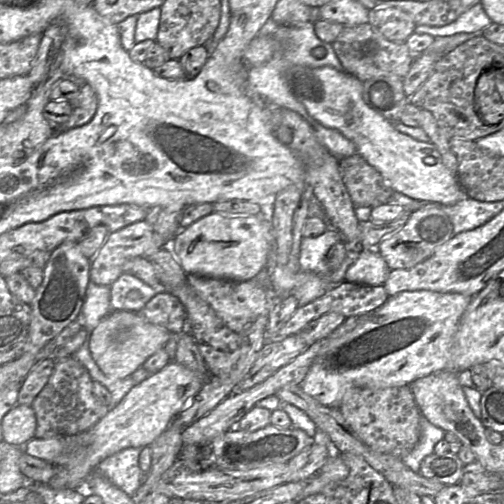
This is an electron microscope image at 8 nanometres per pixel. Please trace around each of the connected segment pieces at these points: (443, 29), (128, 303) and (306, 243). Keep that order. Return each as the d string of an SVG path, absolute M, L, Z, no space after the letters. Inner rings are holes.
M481 4L474 5L460 15L454 22L441 26L418 25L413 33L428 34L434 38L452 36L459 33L481 33L492 24Z
M129 273L121 274L110 287L112 310L139 312L151 298L160 293L155 288ZM132 290L139 291L141 294L140 298L135 300L128 299L128 293Z
M328 228L318 237L303 237L299 252L300 270L313 272L322 277L329 277L331 271L326 261L326 254L339 239L339 232L333 228Z

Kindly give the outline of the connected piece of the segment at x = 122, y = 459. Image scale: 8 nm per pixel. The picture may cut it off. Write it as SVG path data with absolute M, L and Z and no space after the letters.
M127 448L106 457L96 470L128 495L139 488L144 472L139 467L142 448Z

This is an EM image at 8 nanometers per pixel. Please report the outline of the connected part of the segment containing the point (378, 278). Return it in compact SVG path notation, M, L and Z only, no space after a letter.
M376 249L364 250L353 259L345 274L345 281L369 286L383 285L390 269Z

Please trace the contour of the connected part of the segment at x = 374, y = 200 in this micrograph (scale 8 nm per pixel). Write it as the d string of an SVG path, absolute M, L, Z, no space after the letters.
M359 154L340 160L345 186L355 208L374 208L393 194L378 170Z

